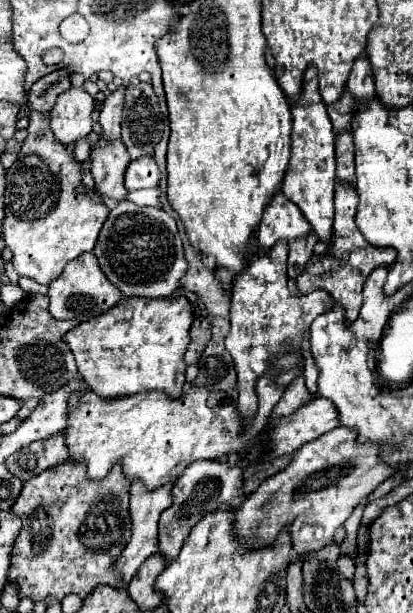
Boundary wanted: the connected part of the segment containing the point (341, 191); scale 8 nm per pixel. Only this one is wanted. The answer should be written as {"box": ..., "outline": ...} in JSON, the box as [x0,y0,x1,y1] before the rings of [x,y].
{"box":[311,184,397,322],"outline":[[[337,184],[335,190],[335,222],[333,222],[333,248],[331,254],[321,256],[321,274],[315,278],[315,282],[311,280],[313,288],[321,288],[327,290],[331,294],[331,298],[335,300],[335,304],[339,304],[345,310],[345,318],[347,322],[355,322],[361,310],[361,290],[365,280],[369,278],[369,274],[379,268],[379,266],[391,266],[397,258],[393,248],[375,248],[371,244],[367,244],[367,240],[363,238],[363,234],[359,232],[359,228],[355,228],[355,212],[359,198],[355,188],[351,188],[349,184]]]}

